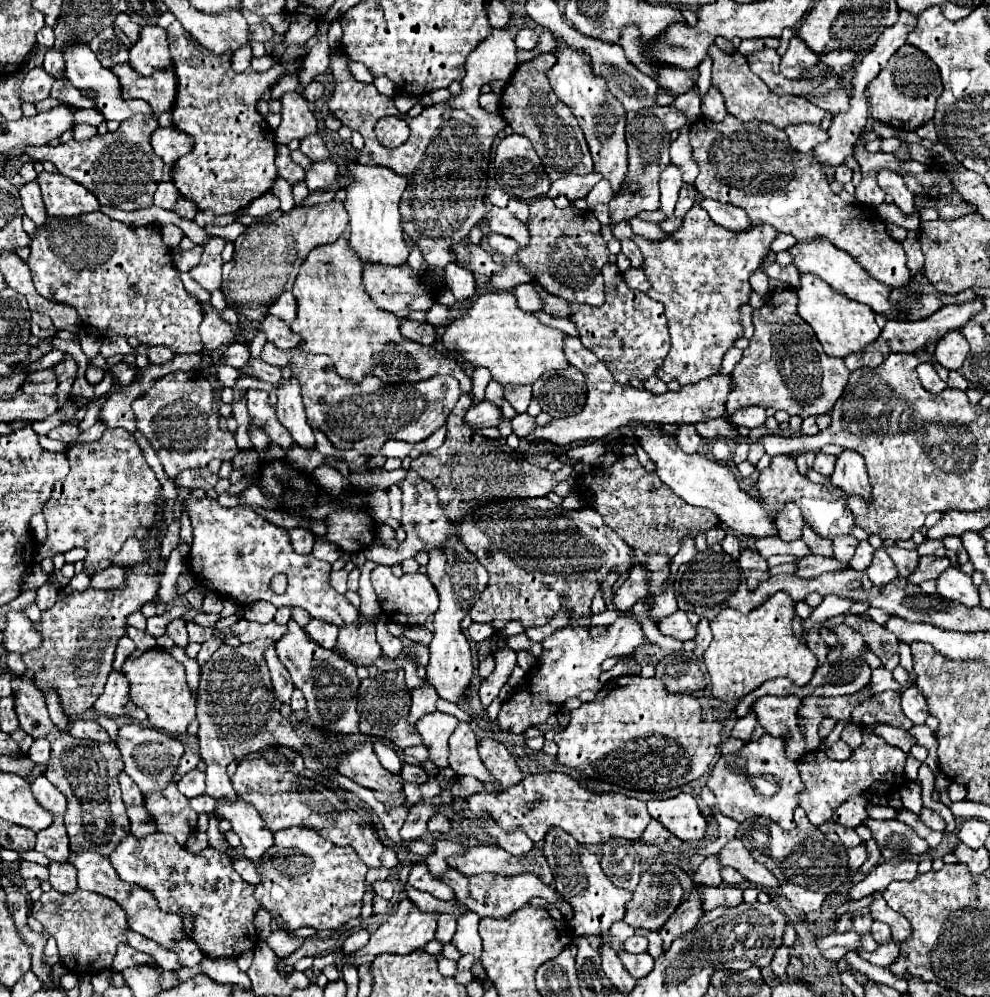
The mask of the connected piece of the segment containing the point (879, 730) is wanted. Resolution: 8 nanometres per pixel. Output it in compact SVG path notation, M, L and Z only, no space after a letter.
M873 724L873 726L871 726L871 732L877 734L877 736L881 736L887 744L901 748L903 752L909 752L909 748L915 744L915 740L907 734L907 730L893 728L893 726L889 726L889 724Z

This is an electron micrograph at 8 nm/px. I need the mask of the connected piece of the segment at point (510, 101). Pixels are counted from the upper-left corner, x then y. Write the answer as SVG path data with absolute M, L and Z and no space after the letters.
M539 54L533 60L519 64L515 74L507 82L501 94L501 104L499 104L501 116L513 128L513 132L527 136L531 140L551 182L559 180L565 174L585 176L593 172L589 146L583 138L577 118L571 112L567 112L567 106L553 94L549 86L547 70L553 66L553 62L557 62L555 54Z

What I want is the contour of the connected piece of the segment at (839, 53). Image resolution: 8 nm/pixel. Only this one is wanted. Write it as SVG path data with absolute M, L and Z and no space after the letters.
M835 50L833 54L819 54L819 62L825 62L825 66L829 66L833 70L851 64L855 58L857 58L857 54L849 52L849 50Z

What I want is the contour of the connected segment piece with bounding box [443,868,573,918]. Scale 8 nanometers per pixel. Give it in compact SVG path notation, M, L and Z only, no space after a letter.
M449 868L445 874L443 874L443 882L449 884L453 890L455 890L455 896L461 904L465 904L471 912L479 914L481 918L485 916L491 916L491 918L507 918L509 914L513 914L515 910L523 908L531 898L535 896L541 896L541 898L547 898L549 902L557 904L557 908L563 912L563 916L571 918L573 916L573 910L567 906L567 904L559 904L557 902L557 892L543 884L535 874L519 874L519 876L497 876L497 874L481 874L481 876L461 876L457 870Z

